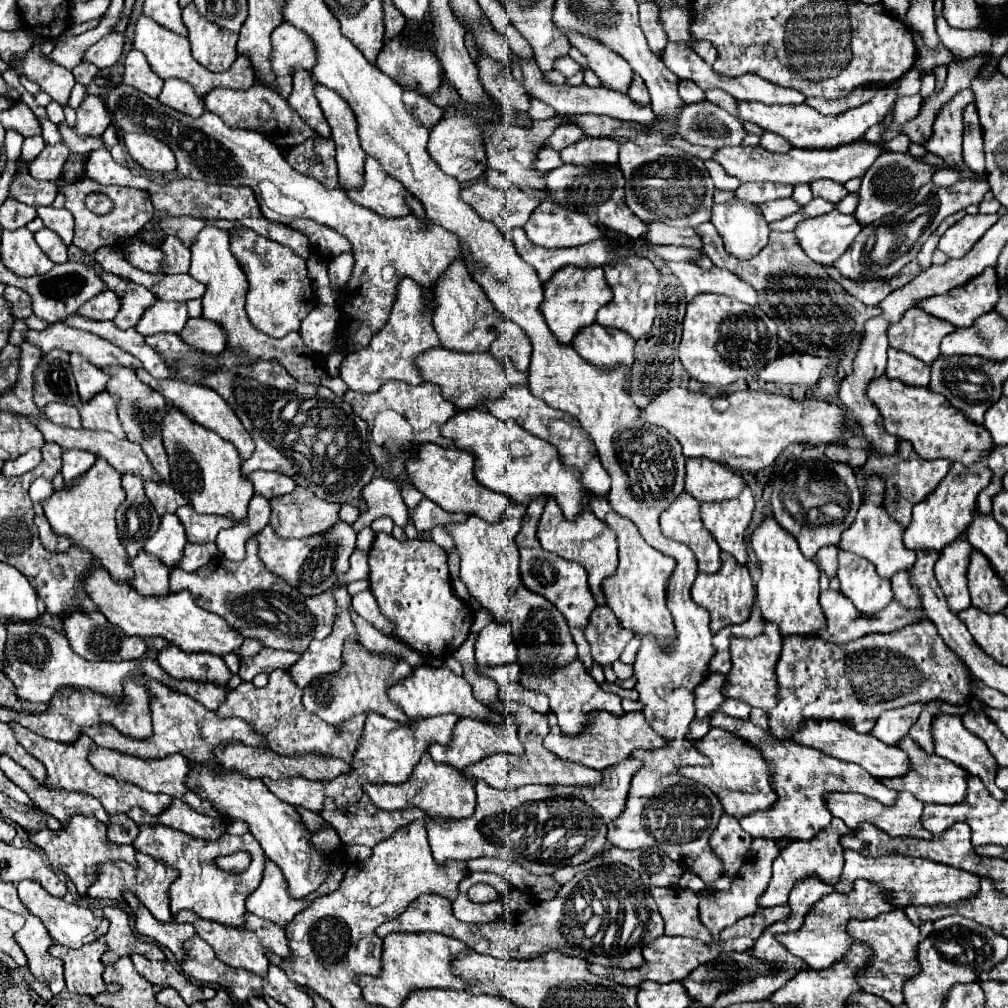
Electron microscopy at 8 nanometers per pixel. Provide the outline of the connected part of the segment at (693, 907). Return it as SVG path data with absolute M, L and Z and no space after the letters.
M652 887L652 897L660 907L660 915L666 921L666 935L694 937L704 943L712 943L708 927L700 921L698 899L694 891L682 887Z

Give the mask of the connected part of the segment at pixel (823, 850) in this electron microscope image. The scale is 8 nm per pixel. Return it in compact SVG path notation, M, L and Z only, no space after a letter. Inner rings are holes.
M834 817L832 823L828 827L824 827L820 833L816 833L816 837L812 837L810 841L792 841L776 857L772 879L770 879L770 885L768 885L766 893L760 897L760 905L762 907L784 905L788 901L788 895L790 895L790 889L794 887L794 883L798 879L808 877L808 875L822 877L822 881L828 881L830 885L836 885L840 881L842 867L844 867L844 851L842 851L842 845L840 845L840 837L850 835L850 833L854 833L854 831L848 829L844 825L844 821L840 821L840 819Z

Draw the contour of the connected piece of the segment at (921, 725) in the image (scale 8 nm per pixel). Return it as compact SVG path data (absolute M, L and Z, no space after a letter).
M922 711L920 717L918 717L918 721L912 725L912 729L910 729L910 733L908 733L926 753L932 753L932 751L934 751L932 735L930 735L930 721L932 721L932 713Z

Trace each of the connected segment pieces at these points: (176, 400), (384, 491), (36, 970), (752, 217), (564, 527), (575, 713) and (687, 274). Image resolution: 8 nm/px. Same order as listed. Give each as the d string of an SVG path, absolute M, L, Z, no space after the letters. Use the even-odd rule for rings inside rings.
M142 367L136 369L136 375L142 383L146 383L148 387L152 387L154 391L162 393L164 399L174 405L176 409L180 409L190 421L202 425L204 429L210 429L210 431L216 431L222 439L234 443L234 447L240 451L240 457L250 457L252 451L254 451L254 443L248 435L248 431L242 427L240 419L234 415L234 411L230 409L230 405L212 389L208 387L202 387L202 385L192 385L192 383L186 383L186 381L178 381L178 379L154 379L150 373L146 373Z
M372 477L368 485L362 489L362 499L366 501L368 509L360 513L356 523L352 525L356 531L370 525L376 517L388 515L398 527L404 527L408 523L408 509L402 501L400 487L394 481L388 481L384 477Z
M28 915L26 923L20 931L14 933L16 943L24 951L28 959L28 969L32 975L46 983L52 993L60 993L64 989L64 975L62 975L62 961L48 953L48 947L54 943L48 931L44 929L38 917Z
M728 201L712 207L712 223L730 255L750 259L768 243L770 227L758 205Z
M548 499L544 505L542 519L538 523L538 539L546 551L552 551L568 561L580 563L588 571L588 583L592 589L592 595L598 605L606 605L606 597L602 591L602 581L606 577L612 577L618 567L618 543L616 535L602 525L600 519L592 511L584 511L576 521L566 521L556 501Z
M574 661L572 665L568 665L568 669L556 669L556 673L548 675L548 677L528 677L524 671L520 675L522 683L542 683L540 691L544 691L550 699L550 711L556 715L558 725L562 729L562 733L566 737L576 737L580 733L584 733L590 725L590 713L592 711L610 711L610 713L618 713L616 709L620 709L620 697L606 693L584 669L584 665L580 665L580 661Z
M674 261L668 263L668 267L680 279L688 301L692 301L698 293L716 293L716 295L734 297L748 305L758 303L758 291L746 281L742 281L738 275L730 273L728 269L718 269L718 267L702 269L696 267L696 263L692 261L680 261L680 263Z

